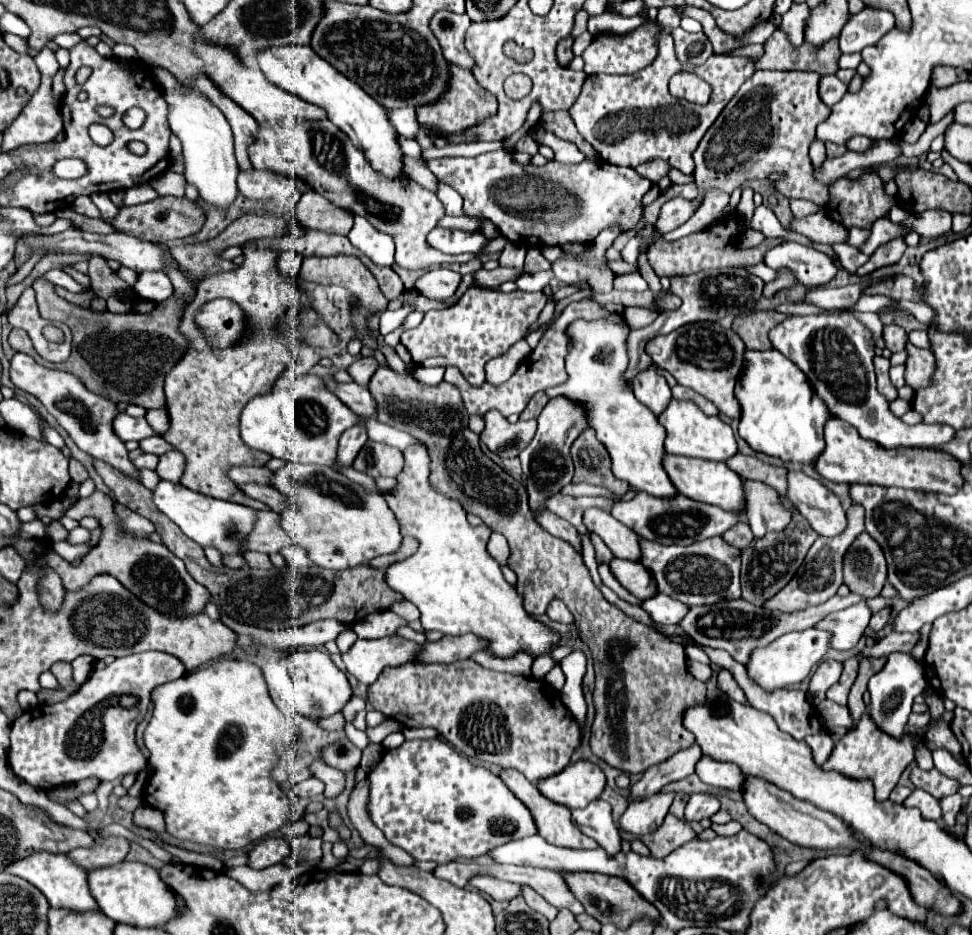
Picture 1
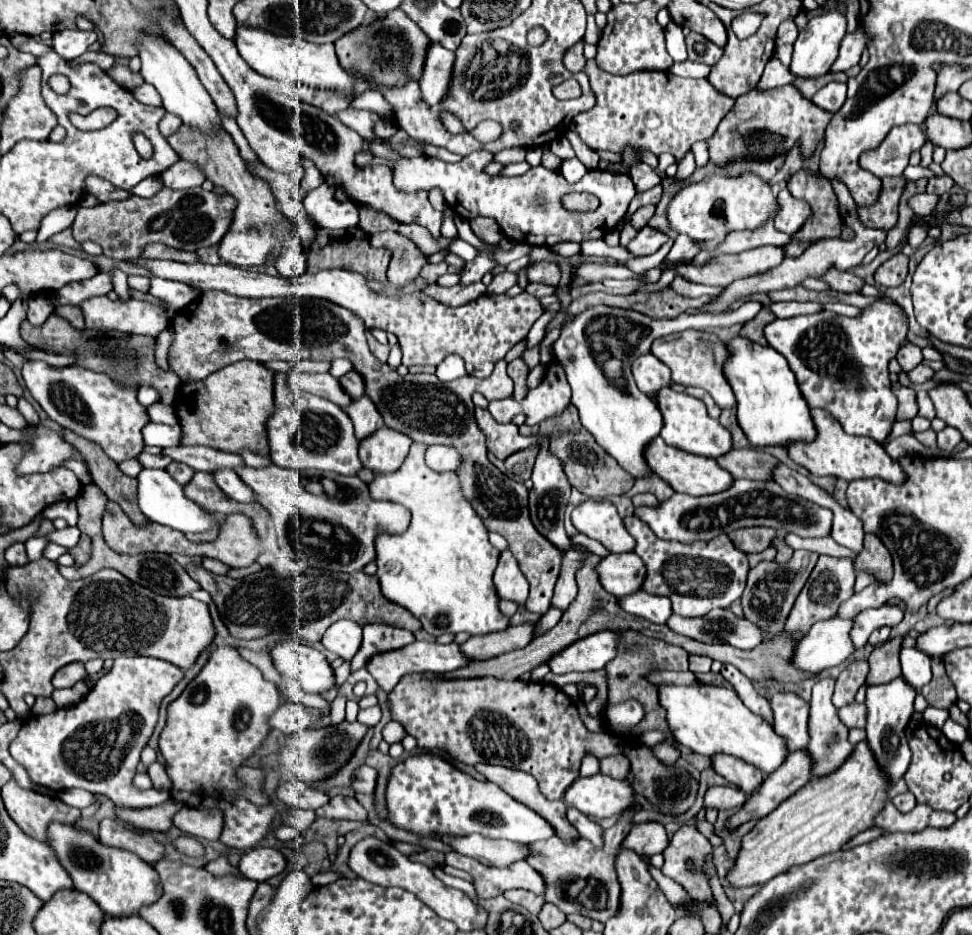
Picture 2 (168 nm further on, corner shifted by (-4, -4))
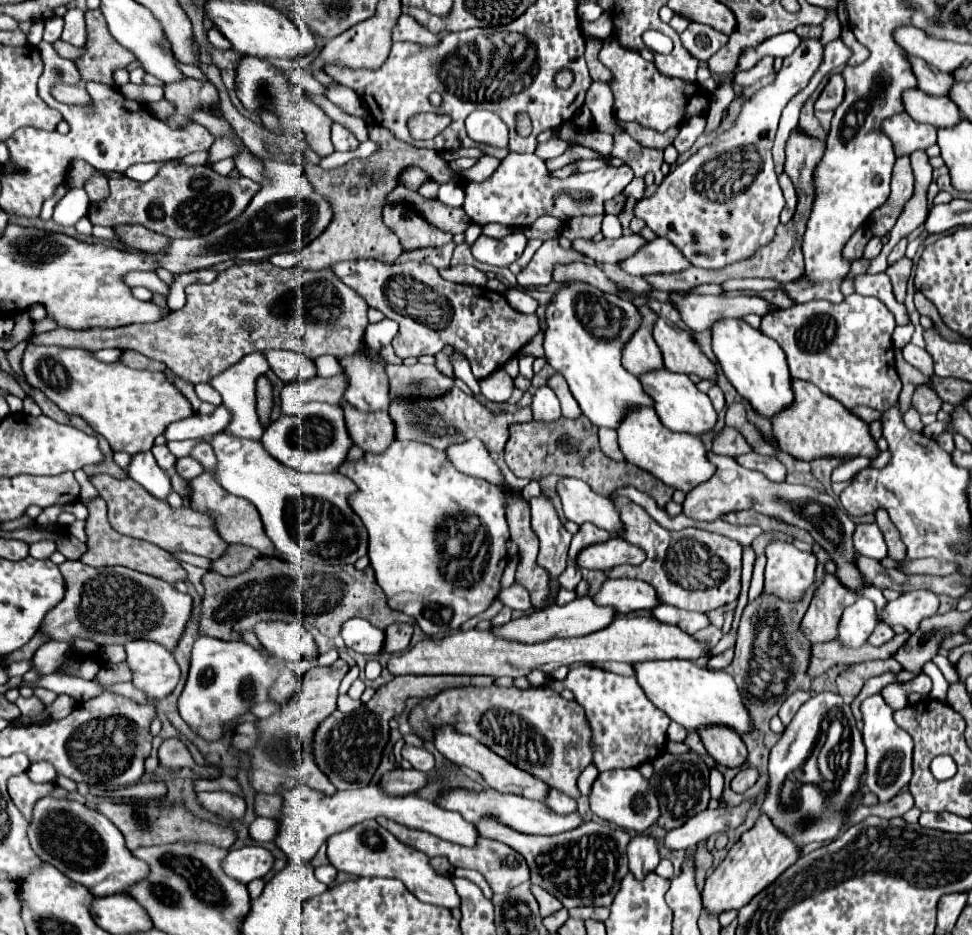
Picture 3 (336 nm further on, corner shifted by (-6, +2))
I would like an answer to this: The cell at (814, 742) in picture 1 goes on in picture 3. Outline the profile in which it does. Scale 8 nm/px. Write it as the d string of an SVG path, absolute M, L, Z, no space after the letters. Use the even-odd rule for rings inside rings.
M744 800L738 808L716 808L716 810L708 808L702 814L692 816L684 826L670 830L664 838L664 846L668 850L696 848L696 844L700 840L710 838L712 834L716 834L720 830L740 826L752 804L754 804L752 800Z

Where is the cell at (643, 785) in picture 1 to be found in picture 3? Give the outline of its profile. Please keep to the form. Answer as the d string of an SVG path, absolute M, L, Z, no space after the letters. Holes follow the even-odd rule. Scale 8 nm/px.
M482 818L482 822L476 822L474 828L478 836L504 842L518 850L528 862L532 884L542 886L566 908L610 906L622 878L628 874L626 846L630 842L630 834L622 828L584 822L582 826L556 836L530 836L496 822L496 818Z

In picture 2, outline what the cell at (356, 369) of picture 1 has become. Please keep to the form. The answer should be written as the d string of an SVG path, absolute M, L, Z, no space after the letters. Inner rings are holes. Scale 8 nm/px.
M350 370L348 374L344 374L344 376L340 378L340 384L342 384L342 388L344 388L350 396L354 396L354 398L360 398L360 396L366 394L366 384L364 384L362 376L358 376L358 372L354 372L354 370Z

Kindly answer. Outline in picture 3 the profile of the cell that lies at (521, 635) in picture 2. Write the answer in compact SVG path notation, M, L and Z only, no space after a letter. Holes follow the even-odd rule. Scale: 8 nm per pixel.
M584 596L584 598L578 598L570 604L564 604L564 606L548 606L544 610L538 610L538 612L532 612L530 616L522 616L518 620L510 620L508 624L496 628L494 632L498 636L504 636L504 638L512 638L512 640L520 640L520 642L526 642L526 644L534 644L534 642L544 642L544 640L552 640L552 638L568 638L568 636L586 636L586 634L592 634L592 632L598 632L602 628L606 628L616 616L616 608L612 606L596 606L592 602L592 598Z

